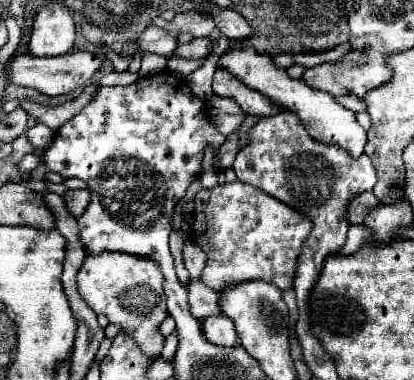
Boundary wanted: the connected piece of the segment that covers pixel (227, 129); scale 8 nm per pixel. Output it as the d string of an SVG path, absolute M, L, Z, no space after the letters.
M212 96L212 110L210 110L212 122L220 128L224 136L230 136L240 128L240 124L246 120L246 114L240 110L240 106L232 98L220 98Z

